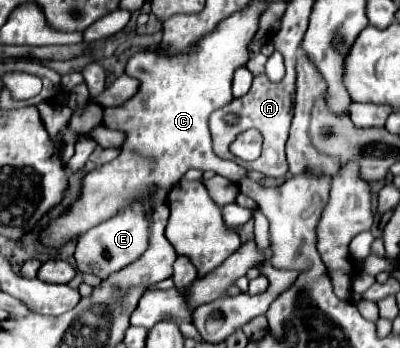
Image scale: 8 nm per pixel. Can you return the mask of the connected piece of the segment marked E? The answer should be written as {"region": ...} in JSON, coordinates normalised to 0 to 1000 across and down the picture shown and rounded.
{"region":[[[338,580],[338,592],[308,598],[293,621],[273,626],[268,638],[228,655],[193,690],[188,718],[188,753],[193,776],[203,787],[233,787],[243,799],[268,799],[288,776],[308,776],[308,764],[323,764],[323,753],[338,753],[338,741],[358,736],[358,718],[368,713],[368,678],[373,678],[373,626],[358,603],[363,592],[353,580]]]}

